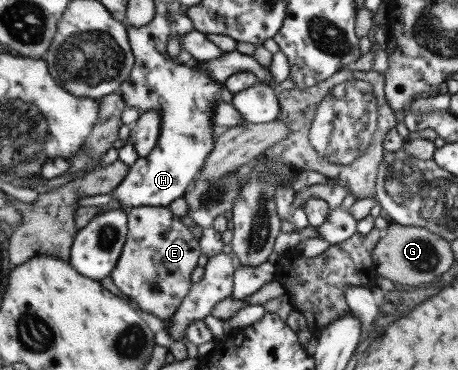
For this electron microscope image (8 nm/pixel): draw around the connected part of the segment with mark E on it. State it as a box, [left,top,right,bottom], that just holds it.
[111,206,202,322]

